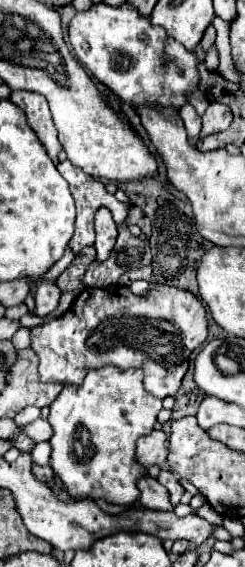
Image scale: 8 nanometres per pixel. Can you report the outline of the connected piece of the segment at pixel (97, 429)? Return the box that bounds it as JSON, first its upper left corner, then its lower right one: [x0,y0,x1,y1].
[48,364,162,504]

